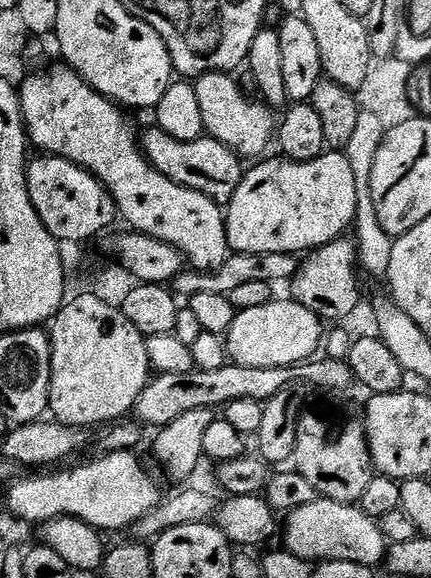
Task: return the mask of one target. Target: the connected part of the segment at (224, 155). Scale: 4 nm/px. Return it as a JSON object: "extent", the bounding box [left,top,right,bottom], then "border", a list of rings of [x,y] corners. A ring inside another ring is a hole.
{"extent":[139,125,243,205],"border":[[[156,125],[150,127],[146,135],[144,132],[140,136],[139,142],[145,156],[158,171],[165,172],[167,178],[179,185],[190,187],[211,197],[219,205],[228,204],[230,197],[241,183],[243,174],[243,166],[241,167],[243,163],[236,150],[210,137],[202,137],[195,143],[175,141],[175,137],[163,133],[160,127]],[[157,147],[165,147],[165,155]]]}

